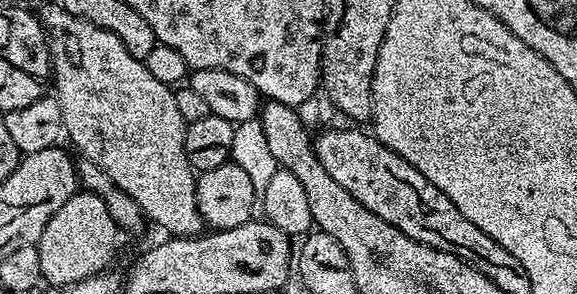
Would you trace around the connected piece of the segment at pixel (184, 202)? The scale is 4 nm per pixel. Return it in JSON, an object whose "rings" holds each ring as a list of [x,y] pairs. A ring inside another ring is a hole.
{"rings":[[[79,27],[79,31],[67,31],[63,39],[71,39],[71,43],[63,47],[67,55],[51,56],[51,73],[53,94],[61,105],[63,129],[66,138],[71,138],[70,146],[76,152],[79,150],[82,158],[100,167],[126,195],[133,197],[144,216],[164,227],[168,236],[200,234],[205,224],[196,217],[194,208],[197,172],[189,165],[185,153],[185,124],[177,109],[175,91],[154,79],[143,61],[133,57],[133,53],[125,49],[121,37],[109,33],[109,29],[100,29],[99,35],[95,35],[95,31],[83,35],[83,27]]]}

